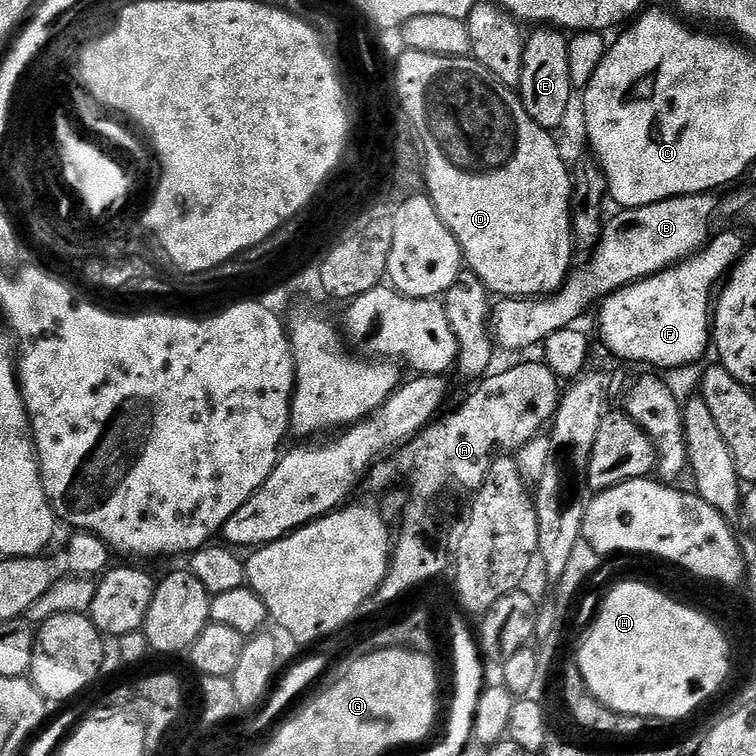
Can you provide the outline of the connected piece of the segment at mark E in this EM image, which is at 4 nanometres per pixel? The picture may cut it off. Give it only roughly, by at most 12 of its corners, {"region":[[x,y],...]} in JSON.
{"region":[[536,30],[518,89],[526,114],[557,130],[568,116],[569,37]]}

